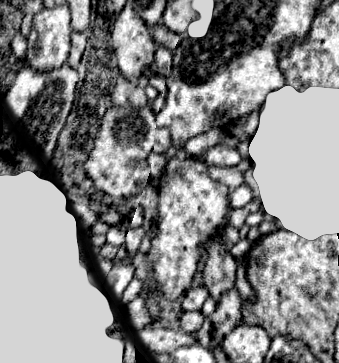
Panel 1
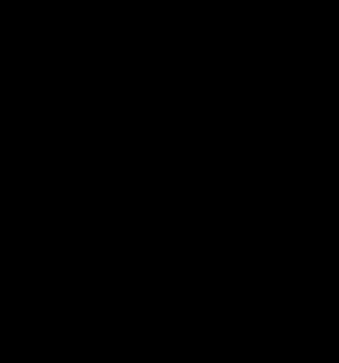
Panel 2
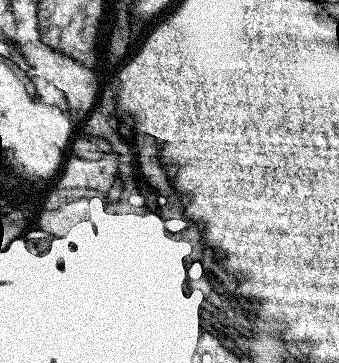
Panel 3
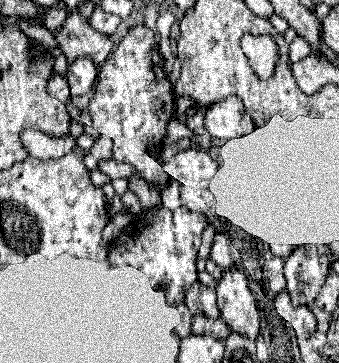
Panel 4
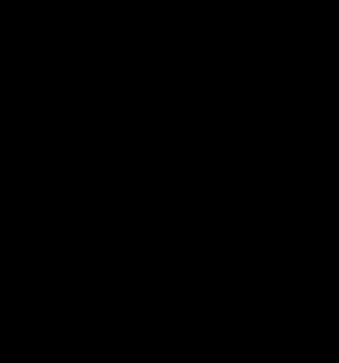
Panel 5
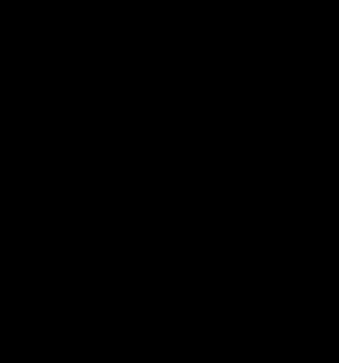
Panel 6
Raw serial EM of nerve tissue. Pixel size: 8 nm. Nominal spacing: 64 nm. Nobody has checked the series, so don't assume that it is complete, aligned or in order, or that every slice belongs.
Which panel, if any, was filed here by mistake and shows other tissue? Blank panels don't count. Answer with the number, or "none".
3

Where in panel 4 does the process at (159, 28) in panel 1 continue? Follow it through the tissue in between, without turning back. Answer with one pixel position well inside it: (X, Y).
(202, 326)

